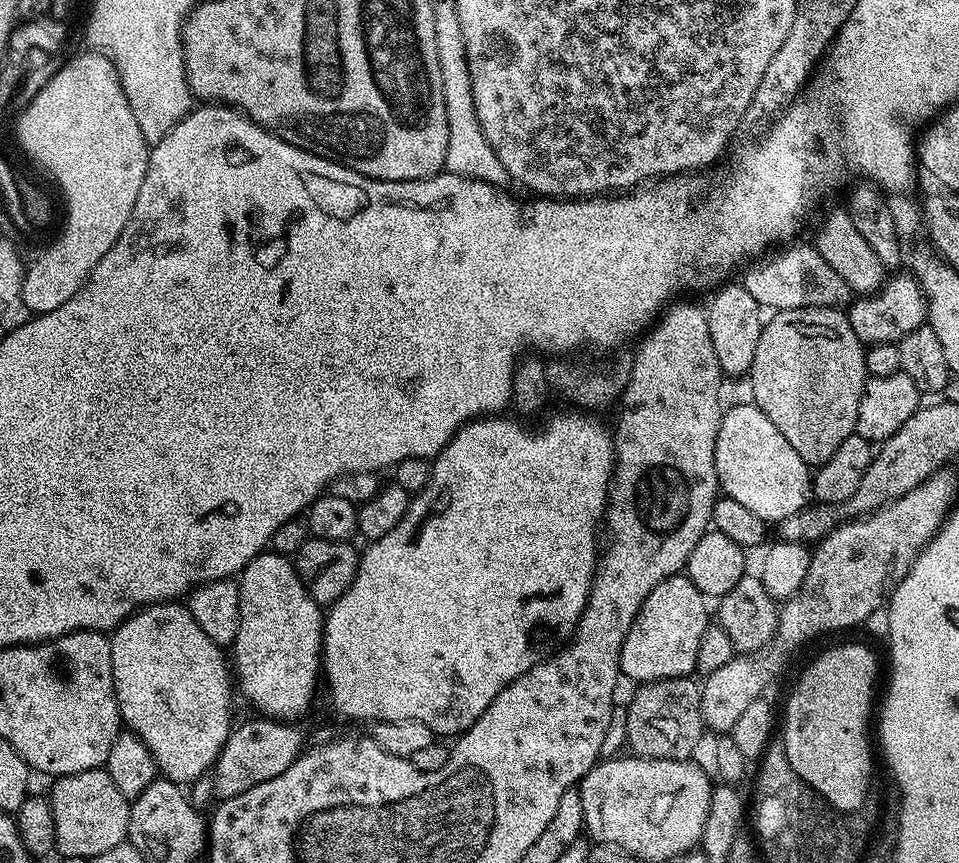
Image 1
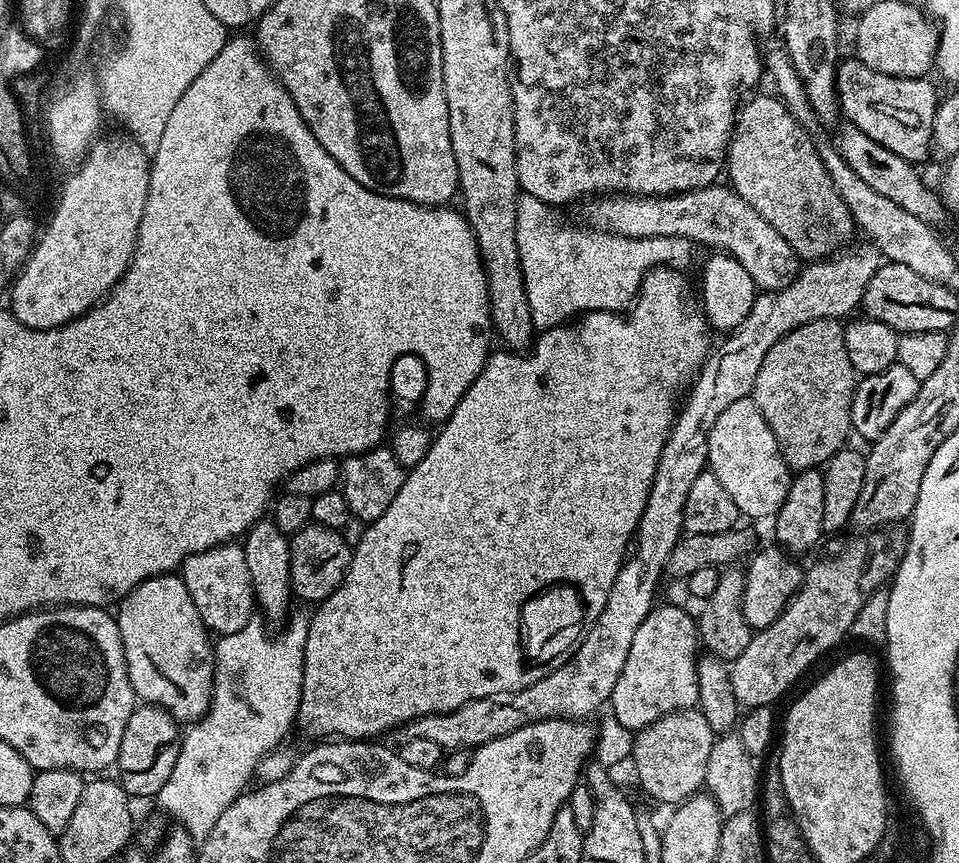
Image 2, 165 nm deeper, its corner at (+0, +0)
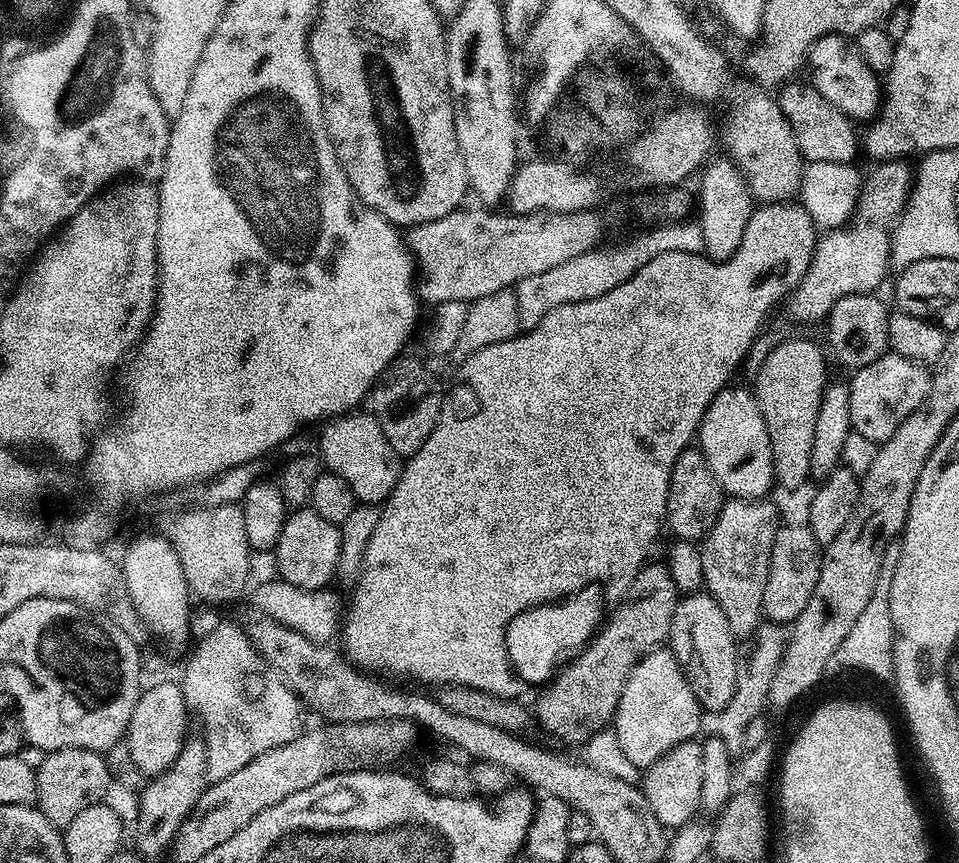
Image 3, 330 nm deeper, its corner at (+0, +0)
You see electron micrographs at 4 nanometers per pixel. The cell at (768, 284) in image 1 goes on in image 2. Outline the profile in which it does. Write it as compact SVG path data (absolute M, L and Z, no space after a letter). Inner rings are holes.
M720 182L709 184L707 188L676 192L672 196L605 194L599 198L589 199L584 206L584 216L589 220L587 223L593 229L636 239L677 236L690 240L696 246L705 244L708 250L726 252L728 255L738 258L738 262L742 262L742 266L750 274L750 278L754 278L757 289L765 292L774 292L778 288L785 288L787 284L791 284L798 271L798 257L790 246L790 242L786 242L786 238L782 238L782 234L778 234L778 230L774 230L774 226L770 226L770 222L766 222L766 218L762 218L762 214L758 214L758 210L754 210L754 206L750 206L750 202L742 202L742 198L736 195L731 187Z

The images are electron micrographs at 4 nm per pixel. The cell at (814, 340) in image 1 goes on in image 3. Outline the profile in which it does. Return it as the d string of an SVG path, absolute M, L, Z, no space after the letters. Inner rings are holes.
M784 340L769 351L754 376L754 395L770 438L772 475L779 487L781 484L784 488L800 488L809 483L812 475L810 452L814 446L814 422L818 419L824 388L830 383L829 357L821 348L812 340Z

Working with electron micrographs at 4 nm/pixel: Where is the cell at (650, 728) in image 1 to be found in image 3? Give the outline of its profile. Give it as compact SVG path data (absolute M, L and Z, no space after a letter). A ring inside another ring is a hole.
M699 739L687 740L670 750L658 762L647 768L642 776L642 791L650 810L665 829L675 830L687 824L701 811L702 798L702 743Z

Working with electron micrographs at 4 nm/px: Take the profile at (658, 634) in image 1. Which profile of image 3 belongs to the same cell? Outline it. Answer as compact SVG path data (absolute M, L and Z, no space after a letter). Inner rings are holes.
M671 650L652 652L634 666L618 702L614 727L626 758L630 758L636 768L647 770L658 758L674 750L674 746L697 739L702 709L695 698Z

